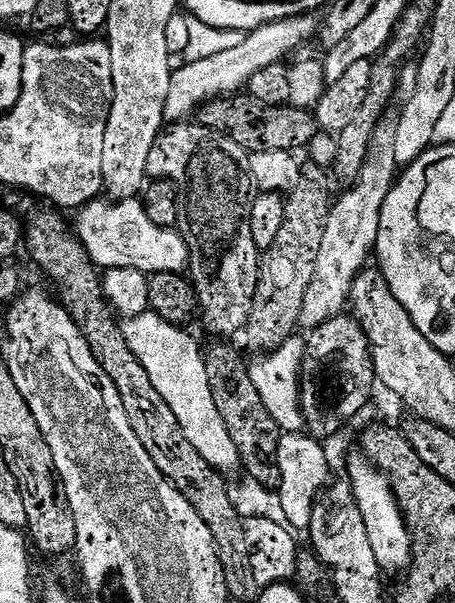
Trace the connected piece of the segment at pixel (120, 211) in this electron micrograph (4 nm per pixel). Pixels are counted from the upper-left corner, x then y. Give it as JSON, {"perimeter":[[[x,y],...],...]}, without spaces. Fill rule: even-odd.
{"perimeter":[[[99,198],[82,205],[78,216],[78,228],[76,224],[76,235],[85,246],[90,261],[99,270],[108,268],[135,268],[147,274],[158,272],[185,273],[190,263],[190,251],[186,245],[187,237],[181,231],[174,228],[161,228],[148,218],[146,205],[141,199],[119,200],[111,202],[109,199]]]}

